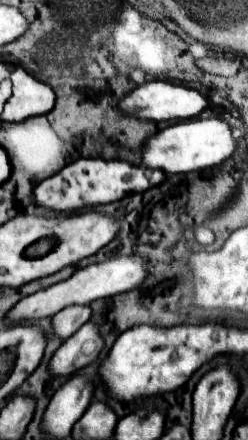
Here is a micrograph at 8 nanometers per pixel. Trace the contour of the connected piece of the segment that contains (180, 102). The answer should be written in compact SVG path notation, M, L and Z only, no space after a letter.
M170 81L142 83L140 87L136 87L132 93L128 93L120 101L120 109L124 109L124 113L136 115L140 119L150 119L156 123L158 121L172 121L172 119L192 119L192 117L198 117L206 107L208 107L208 99L200 91L170 83Z

